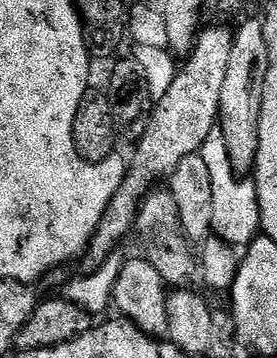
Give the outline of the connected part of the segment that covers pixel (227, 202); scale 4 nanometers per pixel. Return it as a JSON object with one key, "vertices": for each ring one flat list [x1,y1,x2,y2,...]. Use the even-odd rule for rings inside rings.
{"vertices":[[216,132,205,140,201,151,205,164,209,167,209,177,213,183,213,224,211,225,214,237,225,240,236,248,246,248,260,233,261,212,255,191,254,181,242,182,239,179,240,171,231,163,231,157,225,144,222,132]]}

